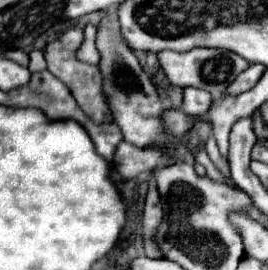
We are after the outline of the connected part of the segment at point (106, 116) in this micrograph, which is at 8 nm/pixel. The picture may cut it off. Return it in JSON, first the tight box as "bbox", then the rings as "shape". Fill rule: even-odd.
{"bbox":[44,30,112,122],"shape":[[[68,30],[62,38],[46,44],[44,48],[44,58],[48,62],[48,70],[58,78],[62,80],[70,92],[74,94],[78,106],[94,120],[94,122],[112,122],[110,118],[110,112],[108,112],[108,106],[104,102],[104,96],[102,96],[102,82],[100,82],[100,72],[98,72],[98,66],[90,66],[90,64],[82,64],[80,60],[76,60],[74,52],[78,48],[78,44],[82,42],[82,30]]]}

